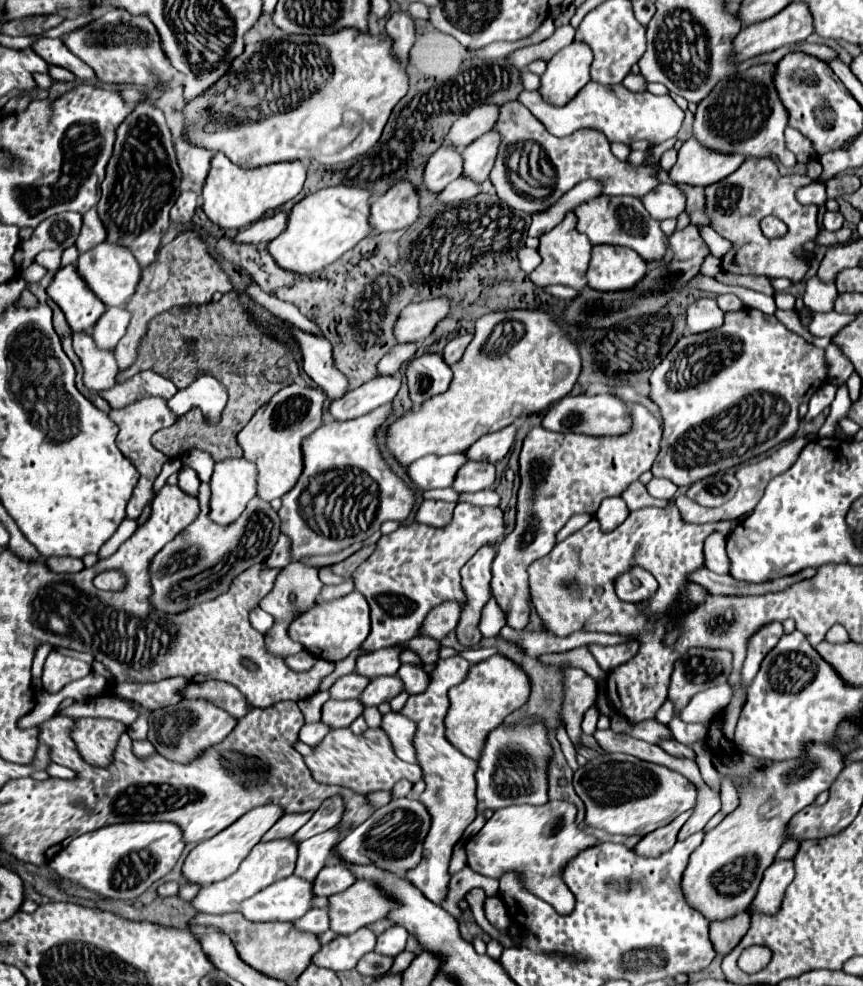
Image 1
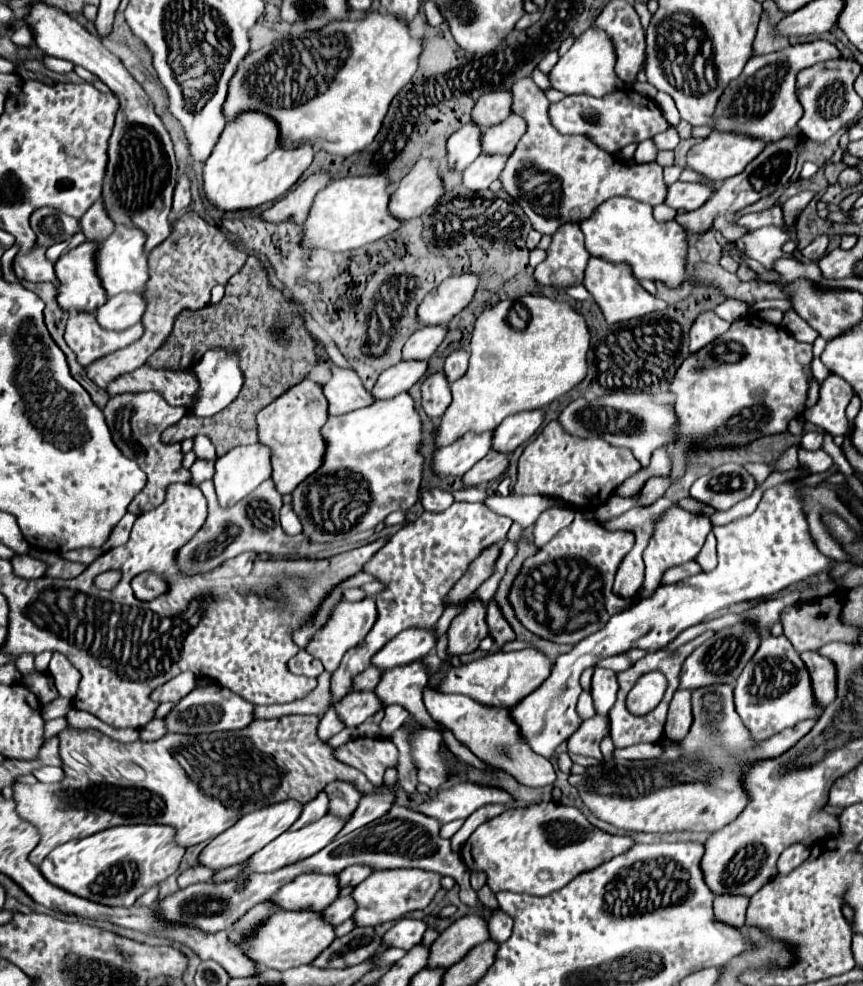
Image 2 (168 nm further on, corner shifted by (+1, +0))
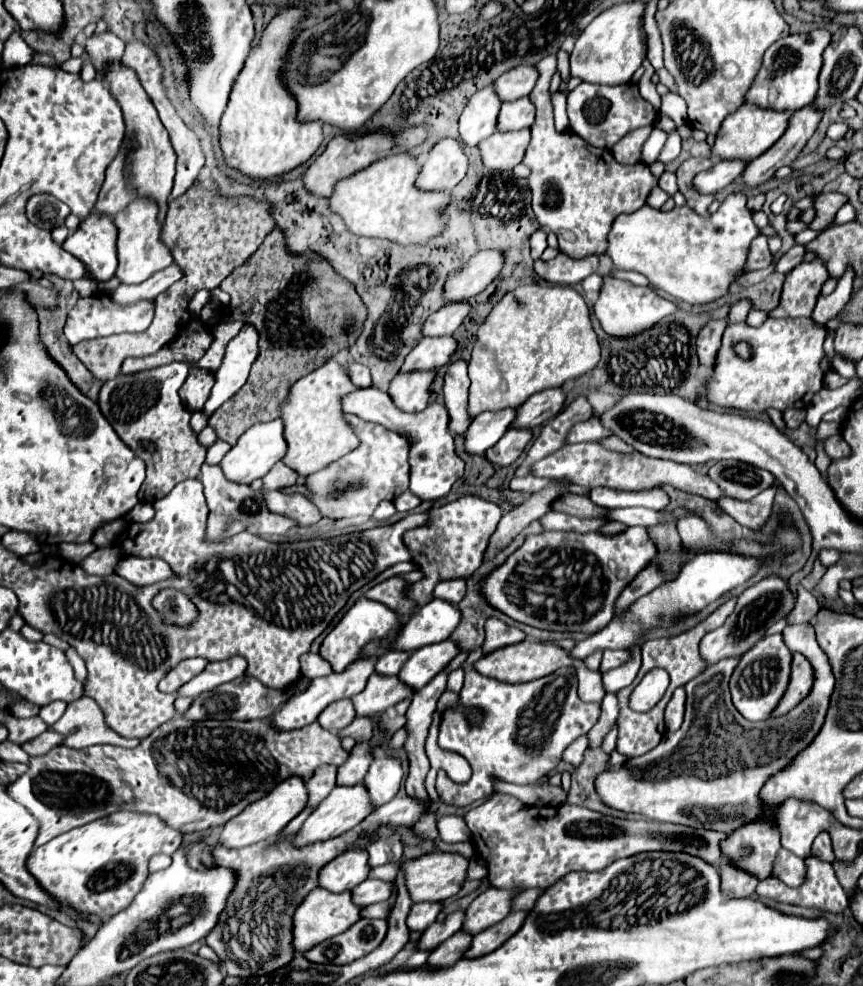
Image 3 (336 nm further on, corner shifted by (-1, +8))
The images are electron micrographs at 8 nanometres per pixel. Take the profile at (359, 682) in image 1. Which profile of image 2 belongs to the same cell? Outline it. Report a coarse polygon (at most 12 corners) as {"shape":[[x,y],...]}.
{"shape":[[370,666],[354,678],[354,690],[374,690],[382,670]]}

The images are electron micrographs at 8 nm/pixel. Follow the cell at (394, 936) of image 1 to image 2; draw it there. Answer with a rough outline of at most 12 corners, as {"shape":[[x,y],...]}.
{"shape":[[400,918],[382,944],[410,950],[422,942],[424,920]]}

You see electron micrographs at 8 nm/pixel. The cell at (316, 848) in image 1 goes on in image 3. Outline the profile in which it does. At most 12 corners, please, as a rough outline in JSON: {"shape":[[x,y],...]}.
{"shape":[[376,756],[364,786],[374,810],[390,802],[402,784],[402,766]]}

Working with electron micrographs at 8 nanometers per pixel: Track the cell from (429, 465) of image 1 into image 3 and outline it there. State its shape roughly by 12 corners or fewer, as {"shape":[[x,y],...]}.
{"shape":[[514,410],[478,414],[464,450],[482,456],[504,436]]}

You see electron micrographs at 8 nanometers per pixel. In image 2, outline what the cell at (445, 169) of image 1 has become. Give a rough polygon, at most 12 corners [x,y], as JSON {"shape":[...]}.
{"shape":[[468,122],[448,138],[448,164],[464,170],[482,152],[482,130]]}

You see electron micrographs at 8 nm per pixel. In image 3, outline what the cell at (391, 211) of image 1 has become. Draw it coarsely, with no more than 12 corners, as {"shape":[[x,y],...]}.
{"shape":[[454,138],[428,152],[418,174],[422,192],[452,190],[468,160]]}

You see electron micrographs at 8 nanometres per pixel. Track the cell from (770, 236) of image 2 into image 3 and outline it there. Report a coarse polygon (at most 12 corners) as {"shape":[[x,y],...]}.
{"shape":[[744,194],[708,220],[644,204],[606,256],[688,304],[724,296],[760,236]]}

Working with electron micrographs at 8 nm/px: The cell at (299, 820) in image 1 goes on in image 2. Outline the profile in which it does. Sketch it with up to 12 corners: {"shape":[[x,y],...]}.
{"shape":[[328,796],[318,798],[304,806],[300,818],[290,830],[304,828],[328,812]]}

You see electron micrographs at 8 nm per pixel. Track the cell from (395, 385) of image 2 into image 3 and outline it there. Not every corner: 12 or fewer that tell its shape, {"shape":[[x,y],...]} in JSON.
{"shape":[[422,338],[400,372],[438,370],[448,364],[456,340]]}

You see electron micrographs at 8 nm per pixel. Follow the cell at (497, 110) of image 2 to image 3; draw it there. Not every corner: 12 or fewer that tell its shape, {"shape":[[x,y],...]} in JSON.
{"shape":[[520,66],[492,82],[500,102],[532,92],[536,68]]}

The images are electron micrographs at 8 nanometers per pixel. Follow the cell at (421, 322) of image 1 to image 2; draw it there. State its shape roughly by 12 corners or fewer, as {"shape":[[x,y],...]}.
{"shape":[[456,274],[418,306],[424,326],[448,324],[478,288],[476,274]]}

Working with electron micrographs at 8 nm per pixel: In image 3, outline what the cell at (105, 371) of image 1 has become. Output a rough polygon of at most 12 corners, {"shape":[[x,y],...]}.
{"shape":[[108,294],[80,298],[64,336],[70,344],[144,332],[152,302],[112,306]]}

